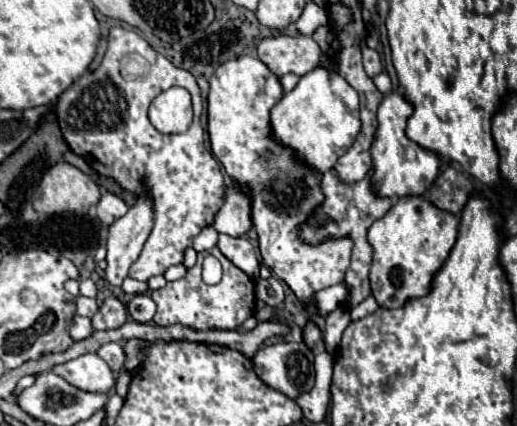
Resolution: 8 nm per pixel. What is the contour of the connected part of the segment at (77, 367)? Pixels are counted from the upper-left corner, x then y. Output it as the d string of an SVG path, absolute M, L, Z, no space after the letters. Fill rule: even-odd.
M82 354L70 362L52 368L72 386L86 392L108 392L114 388L114 374L98 354Z

